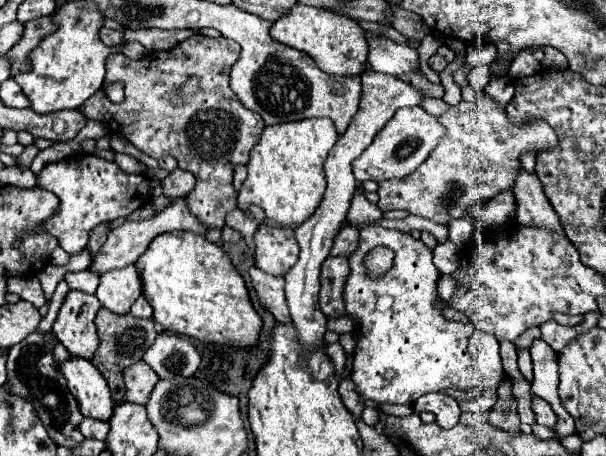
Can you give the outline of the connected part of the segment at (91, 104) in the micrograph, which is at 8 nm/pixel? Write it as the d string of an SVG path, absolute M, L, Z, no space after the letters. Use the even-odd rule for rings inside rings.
M199 34L171 50L149 52L139 60L113 52L107 60L105 82L123 82L125 100L113 104L99 90L81 106L87 118L107 122L113 134L119 132L147 156L175 156L179 168L197 178L193 192L187 196L187 204L207 228L223 228L225 214L237 208L231 170L235 164L247 164L249 150L259 142L265 128L263 120L259 120L255 112L249 112L229 86L229 70L239 54L239 44L223 36L207 38ZM191 76L199 78L199 92L193 96L173 96L173 88L181 88Z

